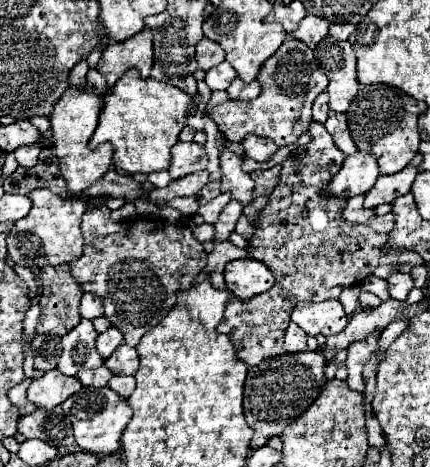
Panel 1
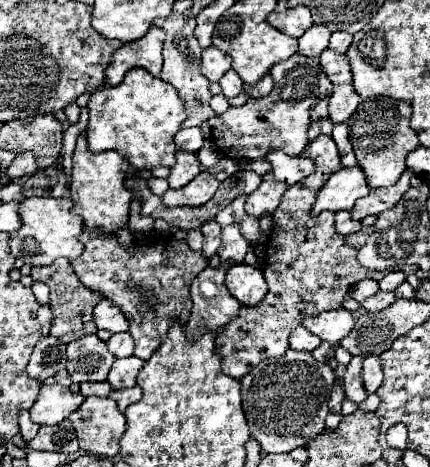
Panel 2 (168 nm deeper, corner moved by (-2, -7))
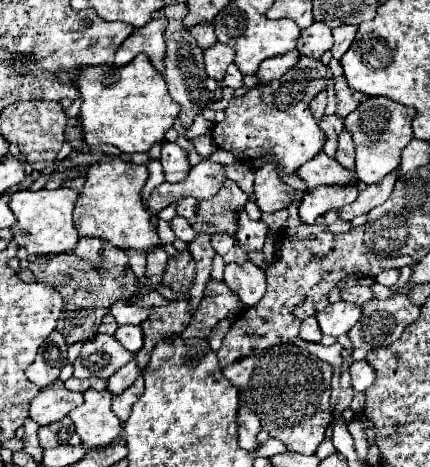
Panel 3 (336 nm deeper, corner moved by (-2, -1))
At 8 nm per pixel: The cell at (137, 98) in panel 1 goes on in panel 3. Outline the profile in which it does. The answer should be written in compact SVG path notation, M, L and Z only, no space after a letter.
M140 53L136 59L132 59L128 65L124 67L116 67L116 65L84 65L84 69L80 69L80 73L74 77L76 87L80 91L80 125L84 131L84 141L94 147L100 143L110 143L114 147L118 147L122 153L148 153L150 147L154 143L162 143L164 141L164 133L172 127L174 119L180 113L180 107L176 105L176 101L172 101L168 89L166 89L166 81L164 77L152 67L152 63L148 61L148 55Z

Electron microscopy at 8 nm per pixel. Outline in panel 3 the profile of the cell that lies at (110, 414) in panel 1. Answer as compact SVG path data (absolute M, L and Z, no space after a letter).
M88 389L84 393L84 403L68 413L86 449L106 447L120 437L122 423L112 413L110 405L112 405L112 395L108 391L100 393Z

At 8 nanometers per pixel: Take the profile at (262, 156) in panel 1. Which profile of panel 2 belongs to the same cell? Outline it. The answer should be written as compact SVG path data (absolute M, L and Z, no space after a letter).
M276 149L268 151L266 161L272 165L274 179L286 185L294 185L314 171L314 163L308 157L290 157Z

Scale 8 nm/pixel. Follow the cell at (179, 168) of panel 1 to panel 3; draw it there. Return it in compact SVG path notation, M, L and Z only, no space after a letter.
M164 143L160 163L164 167L164 177L168 183L182 181L190 171L186 151L182 147L178 147L176 143Z

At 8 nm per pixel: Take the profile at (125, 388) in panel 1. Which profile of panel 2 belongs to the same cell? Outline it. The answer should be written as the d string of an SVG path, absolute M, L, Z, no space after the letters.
M138 385L132 387L132 389L118 389L118 391L110 391L108 397L112 397L112 399L118 403L118 409L124 411L128 405L140 401L140 397L142 397L142 389L140 389Z

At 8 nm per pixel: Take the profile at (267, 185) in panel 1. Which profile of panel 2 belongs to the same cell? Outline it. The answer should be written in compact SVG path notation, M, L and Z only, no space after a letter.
M266 173L262 177L260 187L248 197L246 211L250 215L254 215L254 217L260 217L264 213L274 213L276 207L278 207L278 203L280 203L280 197L284 195L286 189L288 189L288 185L276 181L272 173Z

